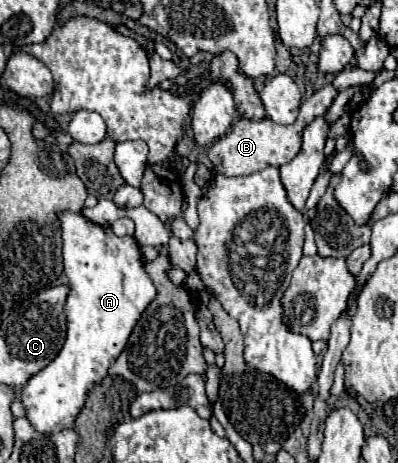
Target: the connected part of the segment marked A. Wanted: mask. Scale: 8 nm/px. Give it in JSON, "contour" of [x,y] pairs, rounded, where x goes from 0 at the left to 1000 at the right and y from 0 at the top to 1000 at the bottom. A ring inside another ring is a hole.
{"contour":[[[153,456],[143,464],[143,477],[153,486],[153,512],[158,512],[158,577],[163,594],[173,598],[173,624],[178,624],[163,654],[168,732],[153,762],[113,797],[103,797],[103,806],[83,810],[68,823],[53,857],[68,888],[63,901],[73,901],[83,922],[103,935],[133,935],[163,922],[183,922],[219,849],[239,827],[249,827],[269,810],[274,788],[304,767],[354,676],[394,637],[394,624],[364,585],[359,542],[344,529],[339,512],[294,512],[274,490],[234,482],[214,464],[183,456]]]}

